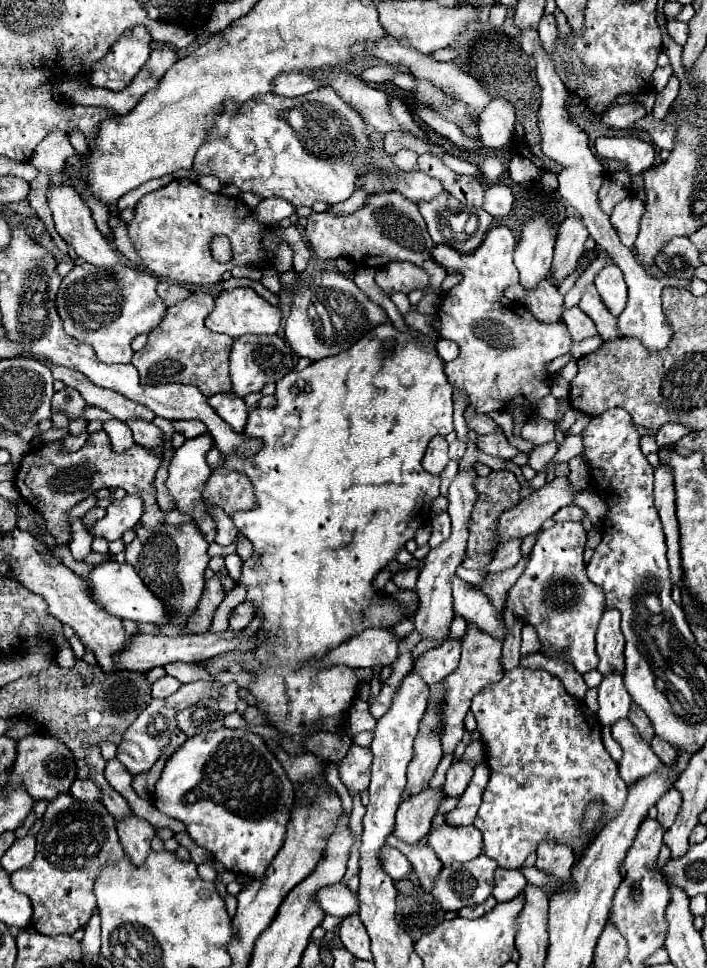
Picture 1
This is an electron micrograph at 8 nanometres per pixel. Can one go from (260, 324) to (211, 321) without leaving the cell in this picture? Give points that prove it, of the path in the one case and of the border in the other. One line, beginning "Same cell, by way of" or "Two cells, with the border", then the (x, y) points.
Same cell, by way of (249, 329)

